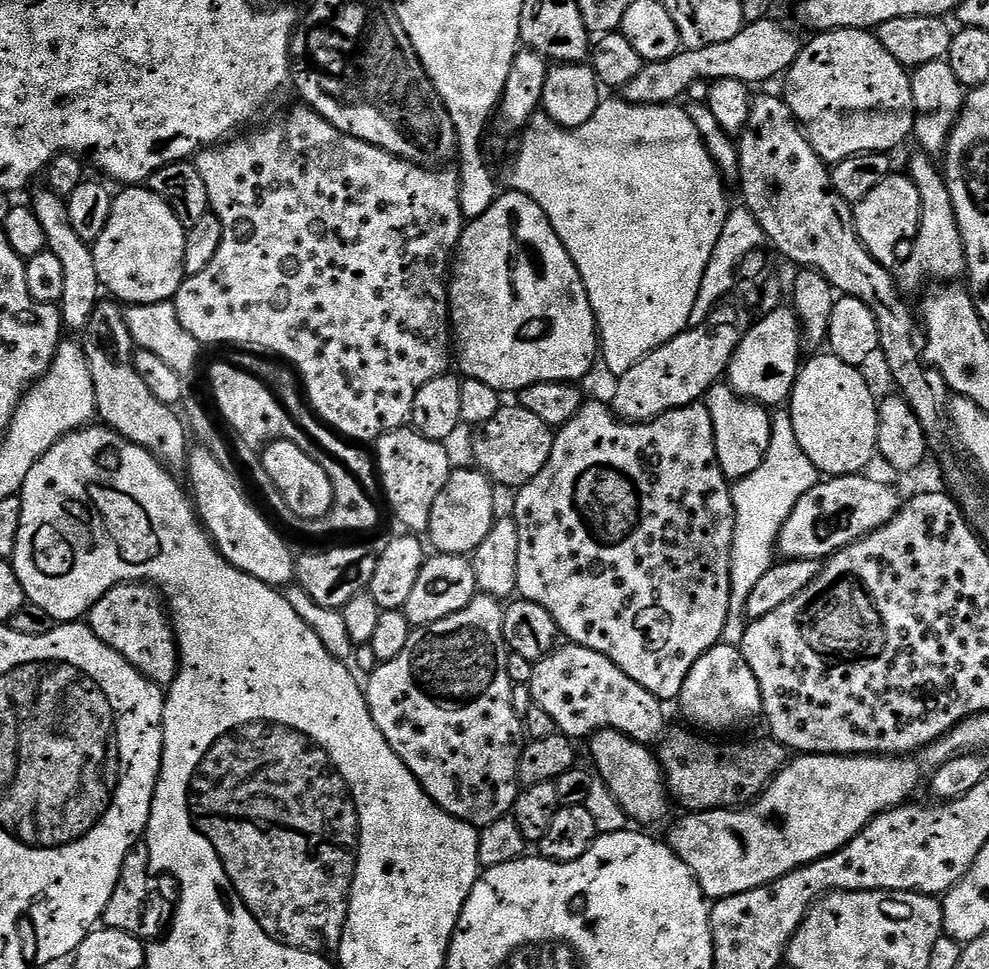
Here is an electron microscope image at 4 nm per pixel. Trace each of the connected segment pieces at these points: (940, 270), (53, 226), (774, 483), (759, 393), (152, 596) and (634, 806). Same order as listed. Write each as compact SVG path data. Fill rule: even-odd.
M919 150L908 160L906 174L918 186L920 199L920 229L916 232L916 239L911 241L912 253L899 265L898 287L901 293L916 292L927 280L934 282L956 282L965 275L964 243L962 234L958 230L958 218L954 214L954 202L950 198L948 184L944 180L943 171L937 161L928 153Z
M43 190L36 196L36 201L30 204L32 212L38 218L42 231L46 234L47 251L54 254L64 267L64 289L58 305L60 318L65 329L72 334L83 333L84 327L90 322L90 314L94 314L96 305L102 299L102 285L98 278L98 266L94 266L94 254L89 241L78 238L74 226L70 222L70 210L61 197L50 190Z
M773 411L770 446L762 458L762 466L758 466L754 474L746 474L746 478L731 485L736 525L730 558L730 610L724 627L723 643L739 646L742 642L746 627L746 602L750 602L754 585L766 575L766 570L777 563L782 526L786 518L790 518L790 510L798 506L798 498L802 498L802 494L809 492L821 479L822 474L814 462L806 458L806 450L798 446L798 434L794 434L791 411Z
M788 306L778 307L762 316L742 338L728 367L726 380L739 396L765 406L780 406L783 400L785 403L791 397L796 374L802 367L801 326L796 313Z
M147 582L119 584L88 611L86 623L110 650L118 650L130 666L139 670L147 680L167 686L180 675L180 649L176 647L176 633L170 619L166 600ZM160 595L160 596L159 596Z
M612 728L595 732L590 738L590 744L592 744L592 760L596 763L595 775L604 780L627 817L631 821L636 820L640 826L662 821L668 812L670 798L655 753L647 745L640 744Z

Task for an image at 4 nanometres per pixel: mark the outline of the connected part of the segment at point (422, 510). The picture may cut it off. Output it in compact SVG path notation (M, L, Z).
M408 426L395 428L375 441L374 459L380 473L383 499L388 499L397 522L404 527L401 529L409 533L427 533L430 510L434 510L434 502L438 494L442 494L442 486L446 486L454 471L454 463L444 448L447 447L441 441L426 438Z

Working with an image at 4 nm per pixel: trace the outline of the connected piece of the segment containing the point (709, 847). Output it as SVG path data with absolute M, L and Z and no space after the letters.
M800 754L795 758L789 759L788 763L784 765L784 769L747 806L711 808L709 812L689 811L687 814L684 814L684 817L669 830L666 843L669 848L673 848L676 851L678 858L682 858L682 862L686 862L686 866L690 866L694 878L700 884L701 890L704 891L705 897L709 901L725 900L728 896L742 894L746 890L754 890L767 884L773 884L778 878L782 878L786 874L793 872L795 868L805 868L807 864L813 864L815 860L821 860L830 854L834 854L842 846L846 846L851 842L880 812L884 812L888 808L898 808L901 804L905 803L911 797L908 795L919 784L920 764L916 761L916 758L908 754L898 756L822 756L819 754Z

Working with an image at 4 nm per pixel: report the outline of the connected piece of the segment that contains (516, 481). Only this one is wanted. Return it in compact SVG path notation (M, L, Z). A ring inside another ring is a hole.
M502 406L490 422L479 425L476 437L472 440L472 452L476 455L475 467L488 475L493 485L505 484L511 490L519 490L534 479L546 466L550 458L554 439L553 425L542 422L530 410L519 406Z

